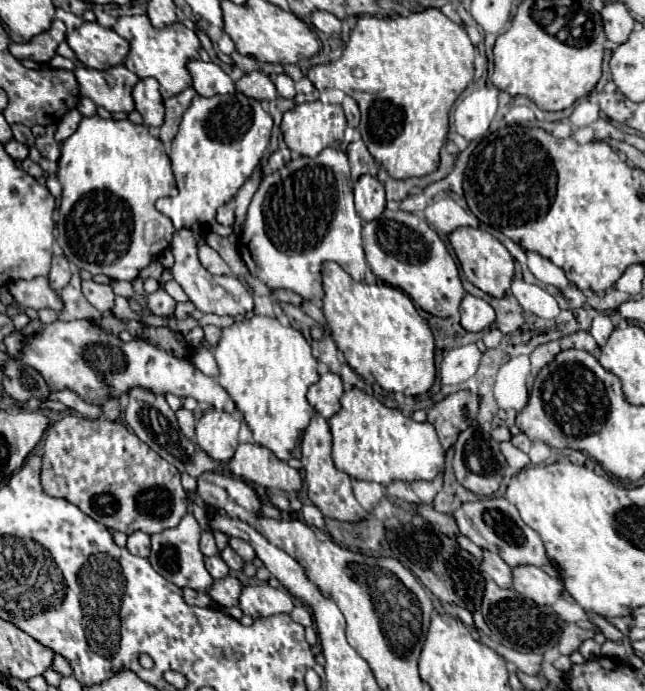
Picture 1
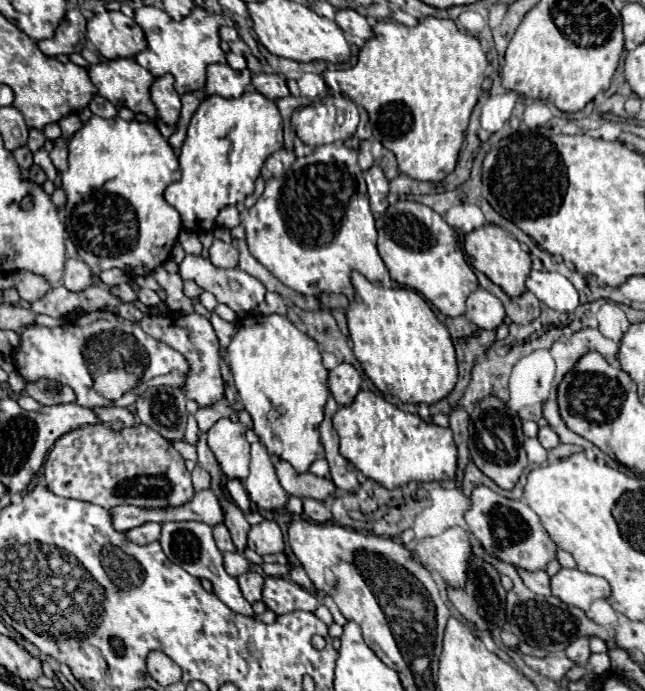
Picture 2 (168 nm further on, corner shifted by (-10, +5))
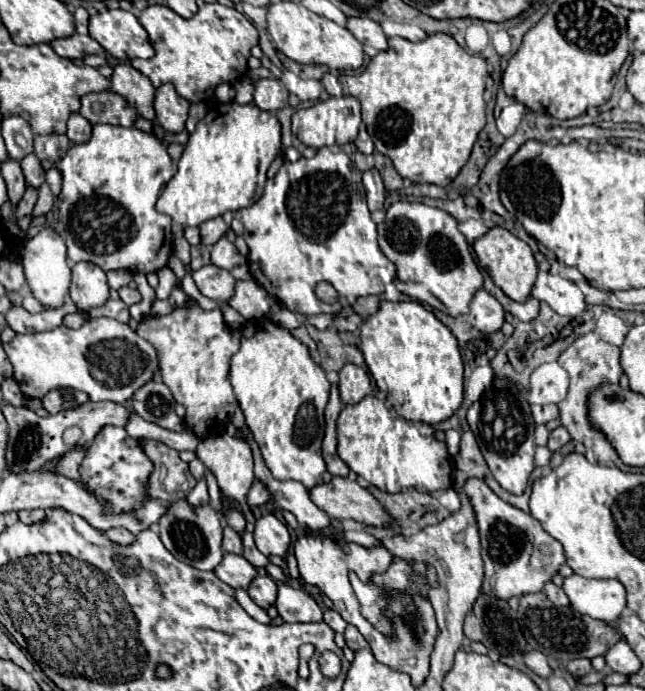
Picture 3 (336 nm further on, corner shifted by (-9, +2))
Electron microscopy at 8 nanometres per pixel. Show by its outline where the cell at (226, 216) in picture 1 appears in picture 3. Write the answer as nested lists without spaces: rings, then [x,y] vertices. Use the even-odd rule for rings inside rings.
[[[211,218],[211,220],[203,222],[199,226],[199,230],[201,230],[201,242],[205,246],[213,246],[229,230],[229,226],[223,222],[223,218]]]

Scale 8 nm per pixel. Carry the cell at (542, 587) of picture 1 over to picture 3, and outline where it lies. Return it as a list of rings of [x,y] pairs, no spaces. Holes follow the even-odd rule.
[[[573,574],[565,578],[563,590],[577,612],[603,622],[615,622],[627,606],[625,586],[619,580],[589,580],[579,574]]]

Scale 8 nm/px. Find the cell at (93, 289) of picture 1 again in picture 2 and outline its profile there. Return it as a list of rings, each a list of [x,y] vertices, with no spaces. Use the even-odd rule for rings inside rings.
[[[122,283],[122,285],[116,285],[116,287],[110,287],[110,293],[114,297],[118,297],[122,303],[134,303],[138,299],[138,295],[130,289],[128,283]]]

